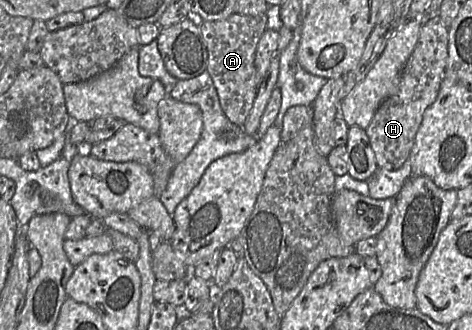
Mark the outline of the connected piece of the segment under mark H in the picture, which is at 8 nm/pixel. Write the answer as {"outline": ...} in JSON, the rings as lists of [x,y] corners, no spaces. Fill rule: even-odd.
{"outline":[[[438,16],[425,19],[417,44],[401,71],[395,93],[382,101],[365,129],[378,169],[398,170],[409,158],[424,112],[436,100],[445,77],[448,41],[449,29]]]}

